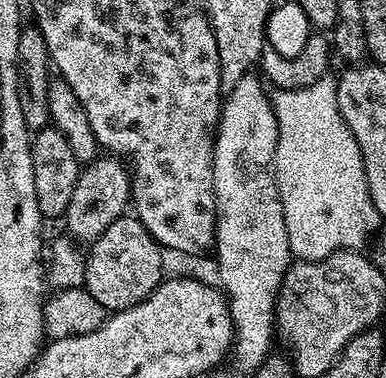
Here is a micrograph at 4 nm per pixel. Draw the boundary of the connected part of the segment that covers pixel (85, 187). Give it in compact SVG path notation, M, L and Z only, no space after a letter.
M102 156L85 165L76 181L74 194L64 217L64 224L69 230L67 233L79 243L96 242L114 220L125 215L131 203L131 191L131 173L121 159Z

